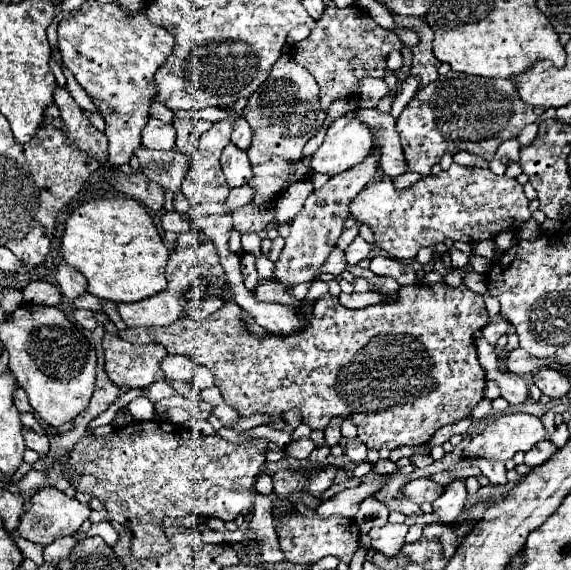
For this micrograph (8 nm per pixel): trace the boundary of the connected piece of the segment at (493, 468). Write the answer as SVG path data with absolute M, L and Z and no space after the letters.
M476 458L478 468L492 484L506 484L506 468L500 460L488 460L488 458Z

